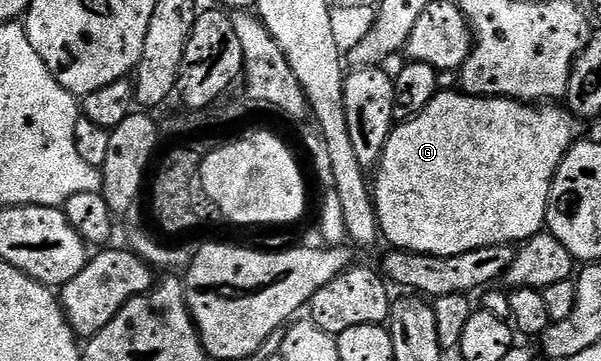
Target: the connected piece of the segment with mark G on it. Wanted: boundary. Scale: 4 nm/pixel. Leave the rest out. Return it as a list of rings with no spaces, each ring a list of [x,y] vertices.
[[[460,90],[444,91],[437,91],[436,96],[426,106],[426,110],[397,123],[388,136],[384,153],[374,172],[374,199],[383,239],[389,240],[392,248],[404,248],[407,252],[421,252],[431,256],[453,256],[466,254],[466,250],[482,250],[482,246],[498,246],[499,244],[516,246],[543,233],[548,219],[548,199],[552,180],[556,176],[558,166],[564,161],[564,156],[578,140],[576,117],[564,106],[537,106],[532,102],[505,100],[499,96],[470,96]]]

